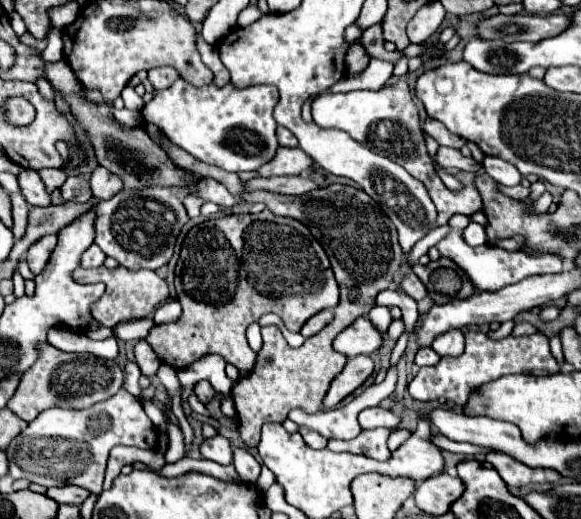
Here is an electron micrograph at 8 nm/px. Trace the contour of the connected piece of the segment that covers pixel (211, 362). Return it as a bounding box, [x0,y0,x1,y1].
[178,355,234,403]

